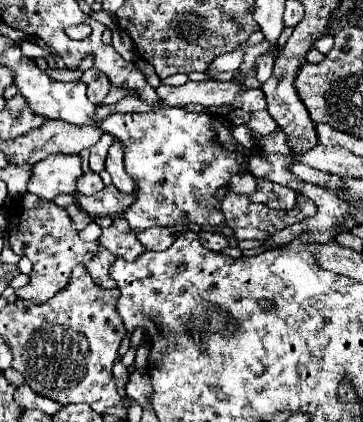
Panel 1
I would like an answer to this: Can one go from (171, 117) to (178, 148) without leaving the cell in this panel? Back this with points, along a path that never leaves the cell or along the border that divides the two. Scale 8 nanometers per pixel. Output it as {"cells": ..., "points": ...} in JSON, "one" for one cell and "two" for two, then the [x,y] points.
{"cells":"one","points":[[177,140]]}

